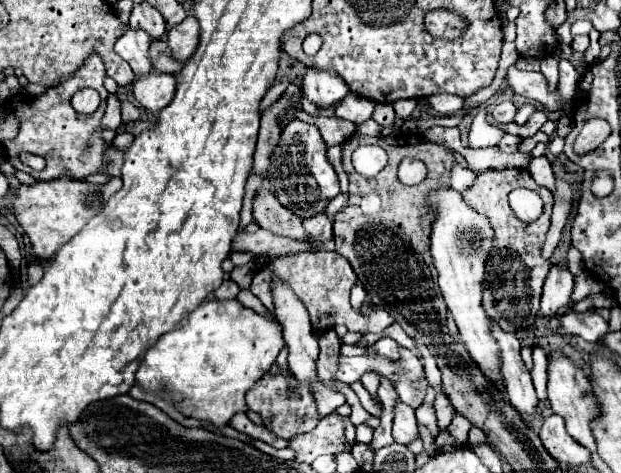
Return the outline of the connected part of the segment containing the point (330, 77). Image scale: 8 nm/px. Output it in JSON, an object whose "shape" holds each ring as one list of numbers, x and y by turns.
{"shape":[[307,69,303,79,303,97,309,99,319,109,331,107,335,101,349,95,347,85,335,71,317,71]]}

